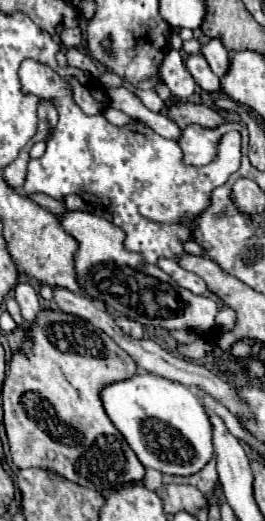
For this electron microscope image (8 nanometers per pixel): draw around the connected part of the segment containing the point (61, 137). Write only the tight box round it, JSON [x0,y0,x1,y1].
[20,60,240,264]

